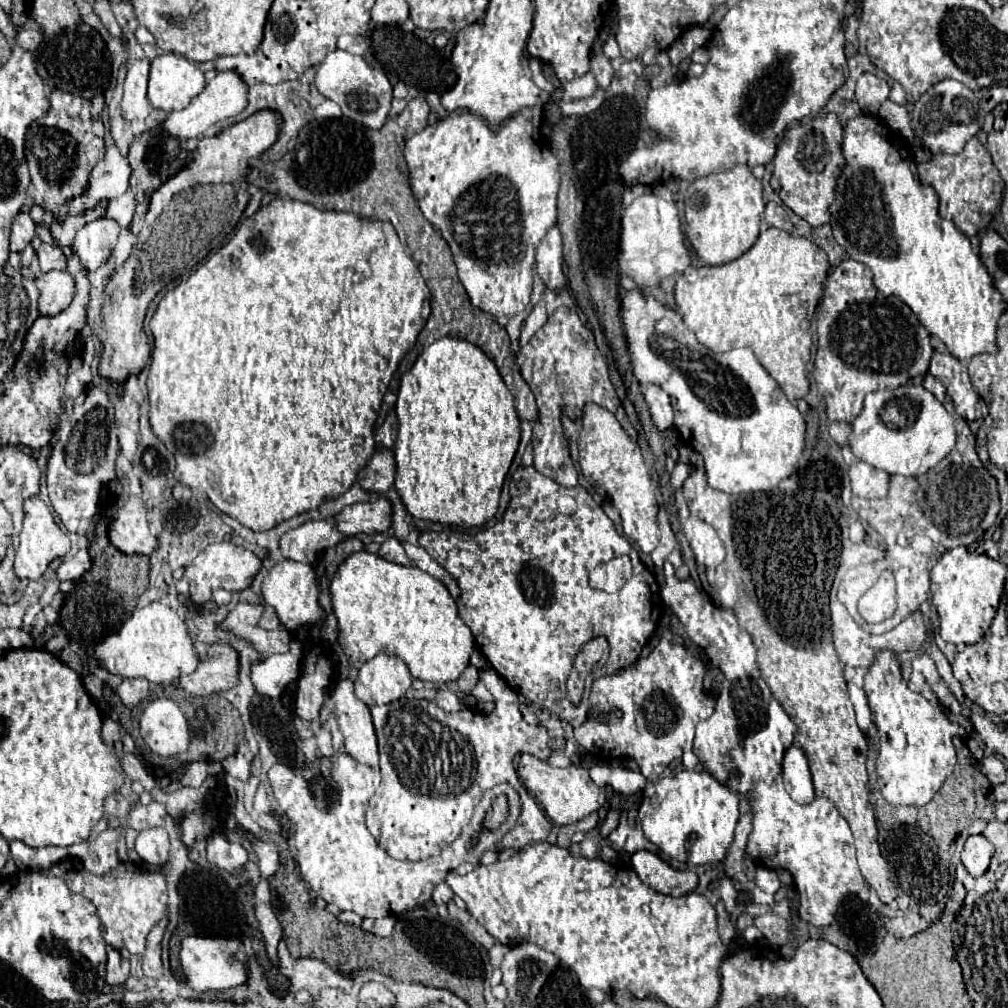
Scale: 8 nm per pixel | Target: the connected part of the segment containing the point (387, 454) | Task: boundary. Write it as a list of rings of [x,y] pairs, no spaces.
[[[377,445],[371,461],[365,465],[365,469],[359,473],[361,487],[367,491],[385,493],[393,485],[395,479],[395,457],[393,451],[387,447]]]

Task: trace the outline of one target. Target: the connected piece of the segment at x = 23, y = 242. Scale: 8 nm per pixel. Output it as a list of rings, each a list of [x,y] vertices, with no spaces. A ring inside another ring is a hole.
[[[19,213],[13,221],[13,229],[11,229],[11,251],[13,253],[21,253],[31,239],[35,237],[35,223],[29,217],[29,213]]]

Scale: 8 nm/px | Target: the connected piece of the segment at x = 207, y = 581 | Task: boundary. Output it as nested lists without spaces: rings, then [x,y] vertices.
[[[231,541],[211,543],[193,559],[193,563],[189,567],[185,567],[185,579],[189,583],[189,599],[193,605],[201,607],[211,601],[211,593],[215,589],[243,591],[243,589],[251,587],[259,569],[261,569],[261,559],[253,551],[249,551],[241,545],[235,545]]]

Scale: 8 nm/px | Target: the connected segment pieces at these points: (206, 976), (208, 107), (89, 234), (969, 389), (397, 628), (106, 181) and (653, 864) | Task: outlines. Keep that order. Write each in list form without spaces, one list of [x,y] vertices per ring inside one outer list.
[[[187,937],[181,945],[181,965],[189,985],[197,991],[217,991],[229,989],[235,985],[243,985],[247,981],[245,969],[245,951],[239,939],[223,939],[223,937]]]
[[[221,71],[207,83],[207,87],[191,101],[191,105],[187,109],[169,113],[169,117],[165,119],[163,127],[173,137],[179,137],[181,141],[189,143],[189,141],[197,139],[207,127],[211,127],[211,125],[215,125],[219,121],[225,121],[229,117],[239,115],[245,107],[247,107],[247,85],[245,85],[245,81],[241,81],[239,73]]]
[[[107,217],[95,219],[77,231],[73,249],[77,251],[81,263],[87,271],[101,267],[109,259],[115,243],[117,243],[119,231],[121,231],[121,227],[117,225],[117,221],[107,219]]]
[[[935,351],[933,359],[931,359],[929,373],[943,381],[943,385],[947,387],[947,393],[953,399],[955,411],[965,421],[975,421],[977,419],[979,395],[971,385],[971,379],[967,375],[967,367],[959,359],[955,359],[953,355]]]
[[[367,551],[353,553],[333,577],[331,597],[333,613],[339,621],[339,645],[351,659],[363,663],[373,659],[377,653],[395,655],[409,667],[415,679],[429,683],[453,683],[469,665],[469,657],[475,650],[475,639],[471,629],[459,617],[457,601],[439,579],[413,565],[403,567]]]
[[[117,145],[107,147],[103,161],[99,161],[95,165],[95,169],[89,177],[87,195],[83,195],[81,199],[71,199],[69,203],[65,203],[61,215],[67,217],[67,215],[81,213],[81,211],[93,207],[103,197],[113,199],[113,197],[125,193],[129,187],[129,177],[131,177],[131,165],[129,165],[127,157],[123,157],[119,153]]]
[[[637,851],[631,857],[631,865],[639,879],[657,893],[681,897],[697,887],[697,875],[693,871],[677,871],[649,851]]]

